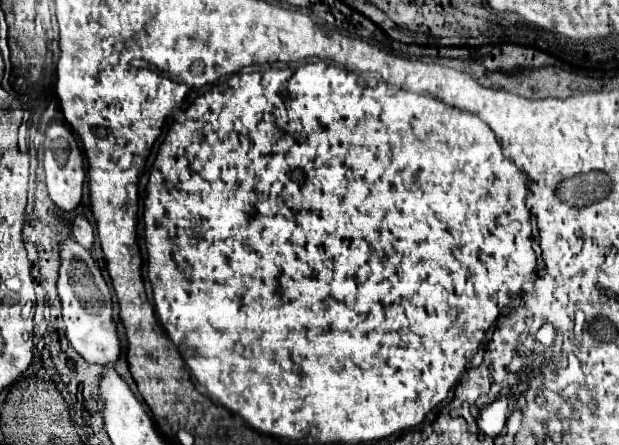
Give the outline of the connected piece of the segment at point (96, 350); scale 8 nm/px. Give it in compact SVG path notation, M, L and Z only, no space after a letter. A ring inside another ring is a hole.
M65 237L59 245L61 269L59 269L59 297L63 303L65 335L71 347L89 363L109 367L121 357L121 341L117 323L113 321L113 301L111 289L105 283L99 267L95 265L91 253L83 249L73 237Z

